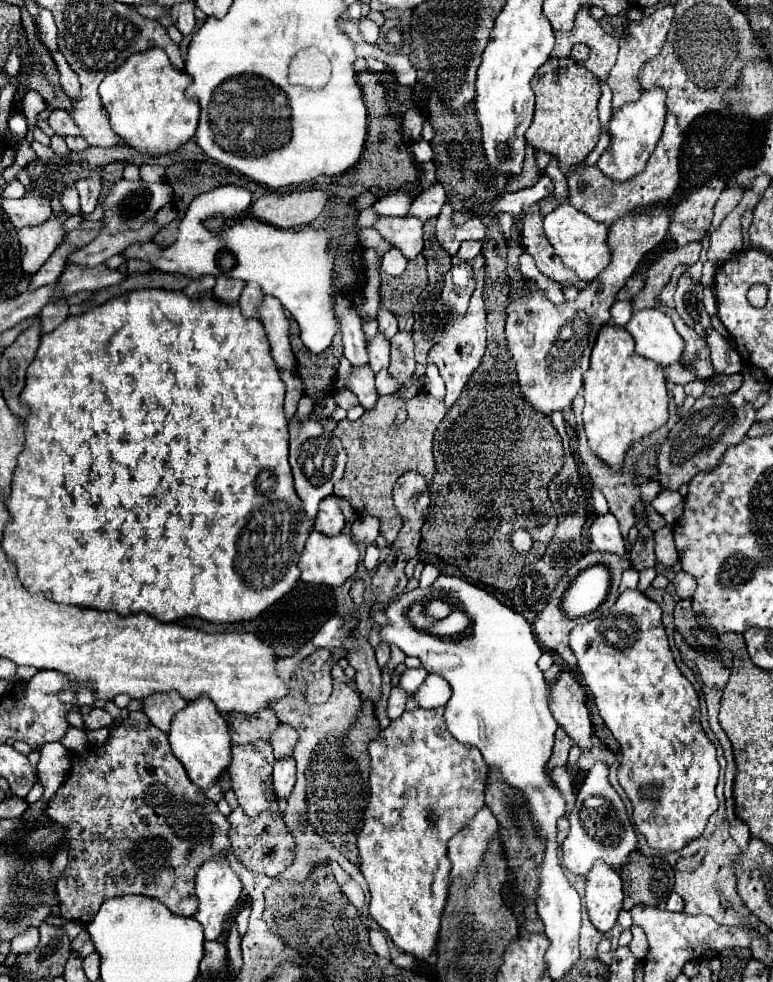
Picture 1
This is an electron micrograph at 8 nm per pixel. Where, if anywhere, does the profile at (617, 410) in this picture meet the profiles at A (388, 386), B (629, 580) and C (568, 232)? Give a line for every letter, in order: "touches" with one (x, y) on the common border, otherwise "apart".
A: apart
B: apart
C: apart

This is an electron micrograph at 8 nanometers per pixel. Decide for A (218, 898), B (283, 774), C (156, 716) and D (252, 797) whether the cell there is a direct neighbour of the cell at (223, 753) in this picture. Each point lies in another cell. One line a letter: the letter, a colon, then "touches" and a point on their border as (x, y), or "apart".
A: apart
B: apart
C: touches (175, 716)
D: touches (231, 757)

